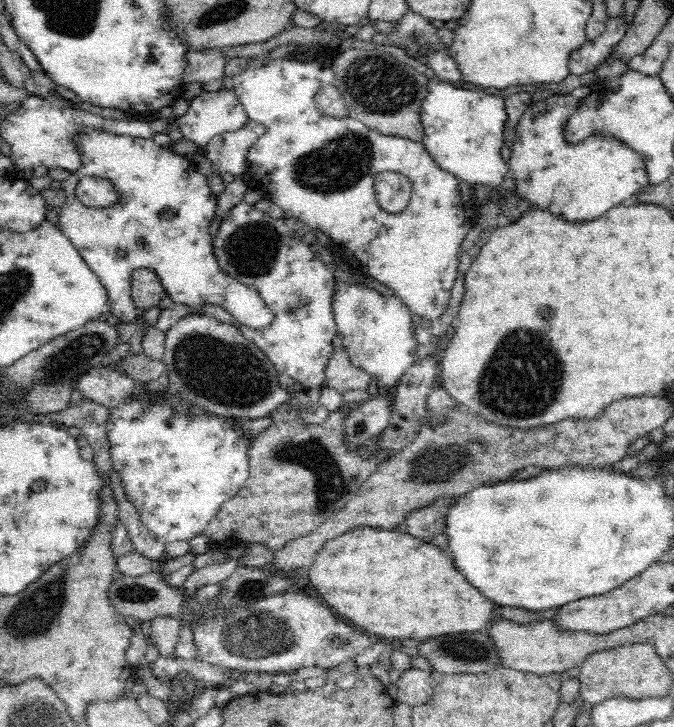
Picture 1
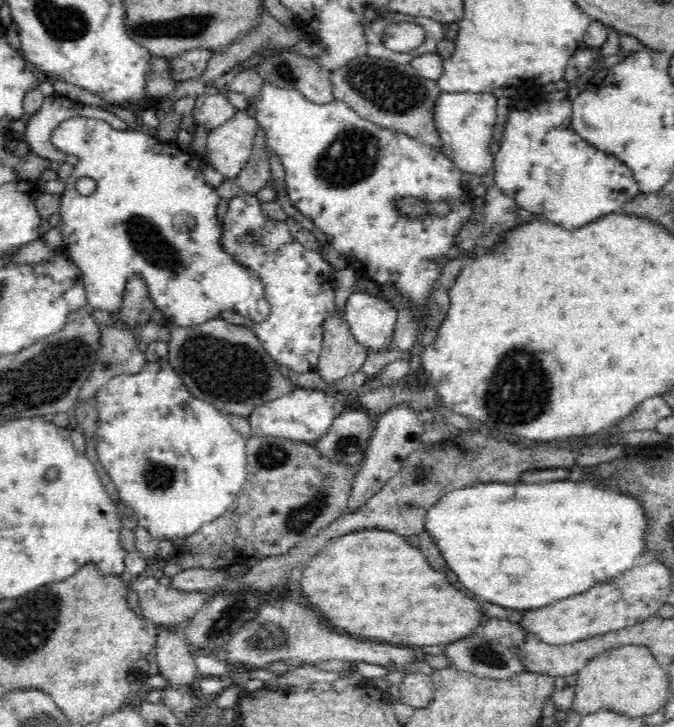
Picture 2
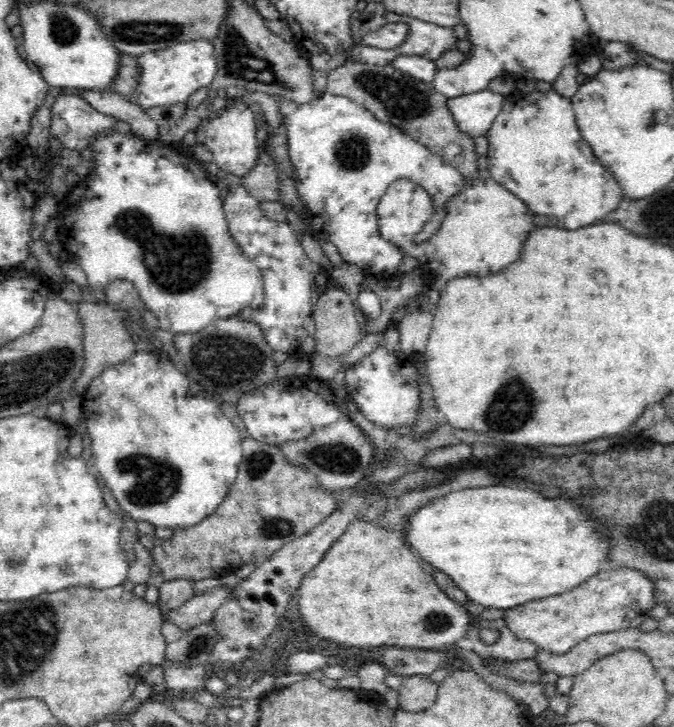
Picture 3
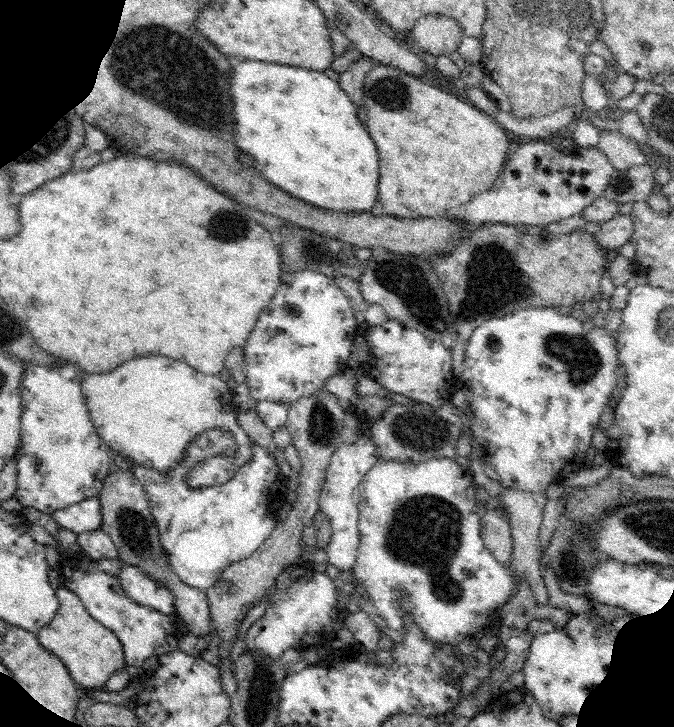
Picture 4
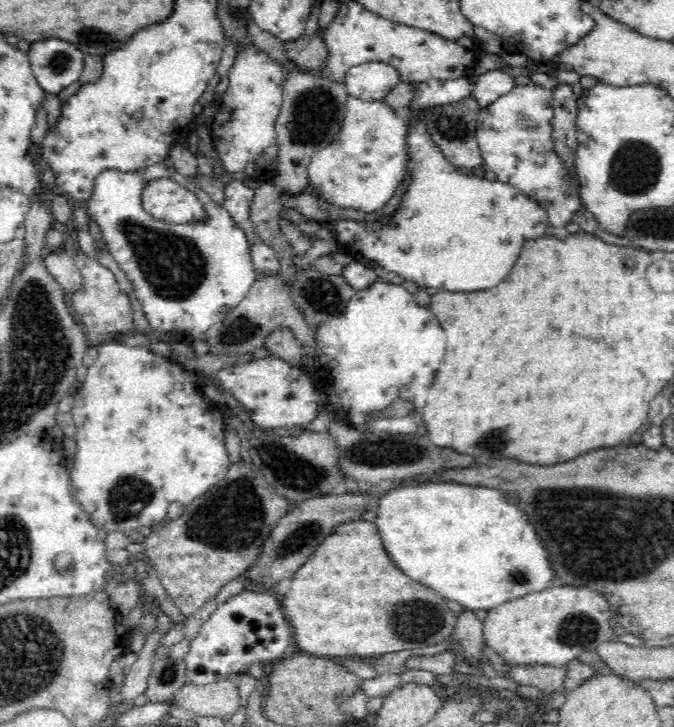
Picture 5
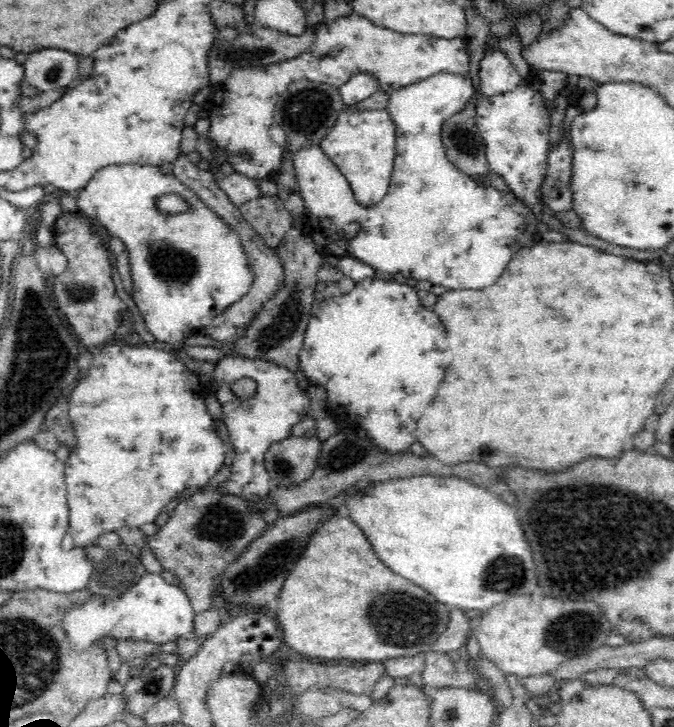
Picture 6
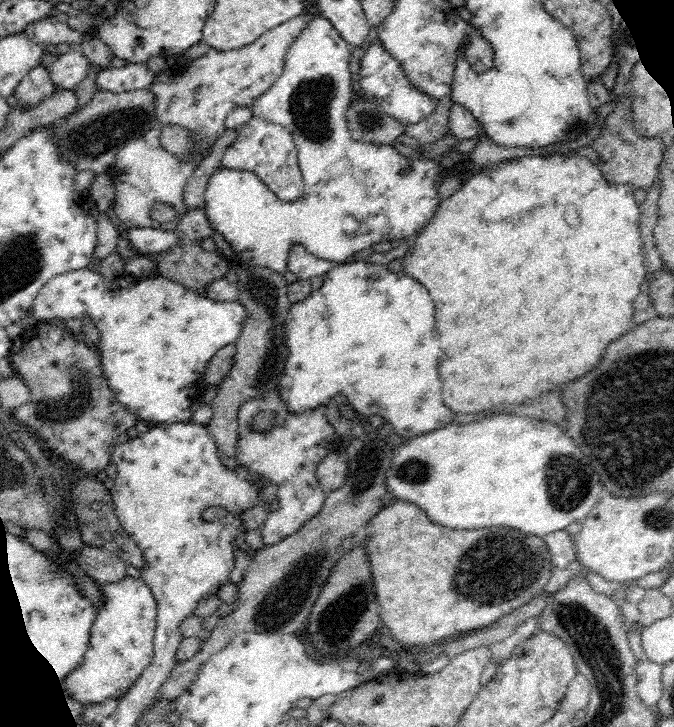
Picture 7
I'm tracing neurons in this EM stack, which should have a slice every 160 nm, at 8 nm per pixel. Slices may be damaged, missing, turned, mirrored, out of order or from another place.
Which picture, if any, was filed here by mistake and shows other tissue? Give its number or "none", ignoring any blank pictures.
none

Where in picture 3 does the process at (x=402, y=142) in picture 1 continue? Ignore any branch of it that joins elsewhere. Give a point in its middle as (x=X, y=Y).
(x=344, y=159)

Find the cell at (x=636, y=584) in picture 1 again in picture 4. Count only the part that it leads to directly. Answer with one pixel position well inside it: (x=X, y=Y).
(x=289, y=28)

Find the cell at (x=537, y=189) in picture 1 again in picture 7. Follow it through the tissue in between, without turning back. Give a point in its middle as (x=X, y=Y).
(x=383, y=79)

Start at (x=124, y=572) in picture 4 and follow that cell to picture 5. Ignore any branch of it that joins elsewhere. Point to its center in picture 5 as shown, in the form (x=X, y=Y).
(x=371, y=82)

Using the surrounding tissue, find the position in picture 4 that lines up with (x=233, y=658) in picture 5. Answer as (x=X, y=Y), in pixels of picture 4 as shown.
(x=575, y=162)

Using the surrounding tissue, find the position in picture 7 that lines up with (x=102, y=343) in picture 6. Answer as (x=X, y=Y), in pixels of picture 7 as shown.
(x=116, y=446)

